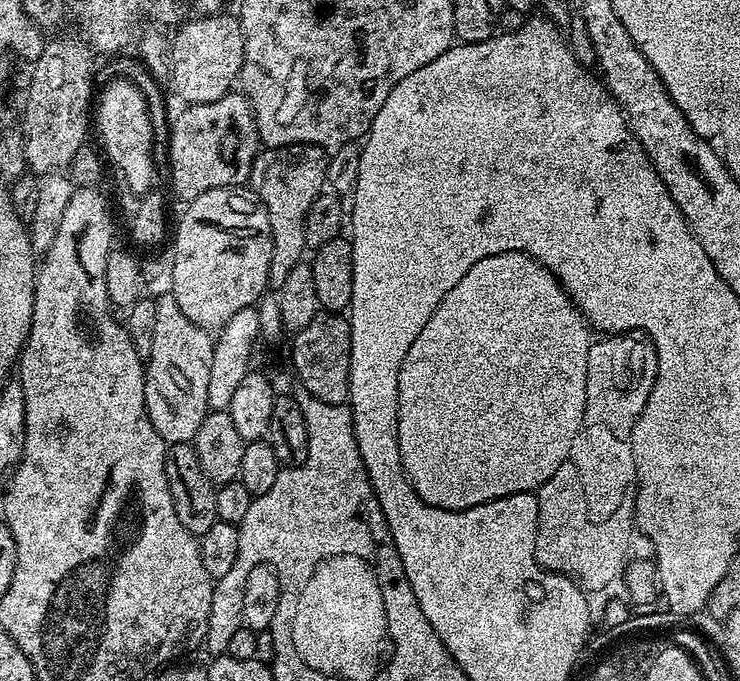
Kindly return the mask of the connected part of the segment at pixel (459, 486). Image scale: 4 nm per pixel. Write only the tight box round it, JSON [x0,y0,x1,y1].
[398,252,594,512]

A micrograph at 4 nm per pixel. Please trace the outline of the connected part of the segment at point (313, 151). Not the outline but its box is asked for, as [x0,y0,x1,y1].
[250,144,328,289]

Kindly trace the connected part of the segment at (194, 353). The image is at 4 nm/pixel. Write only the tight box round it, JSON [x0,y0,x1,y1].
[144,294,213,445]

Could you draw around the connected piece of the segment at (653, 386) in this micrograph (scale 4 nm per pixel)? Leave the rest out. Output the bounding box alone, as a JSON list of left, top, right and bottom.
[588,330,660,440]

